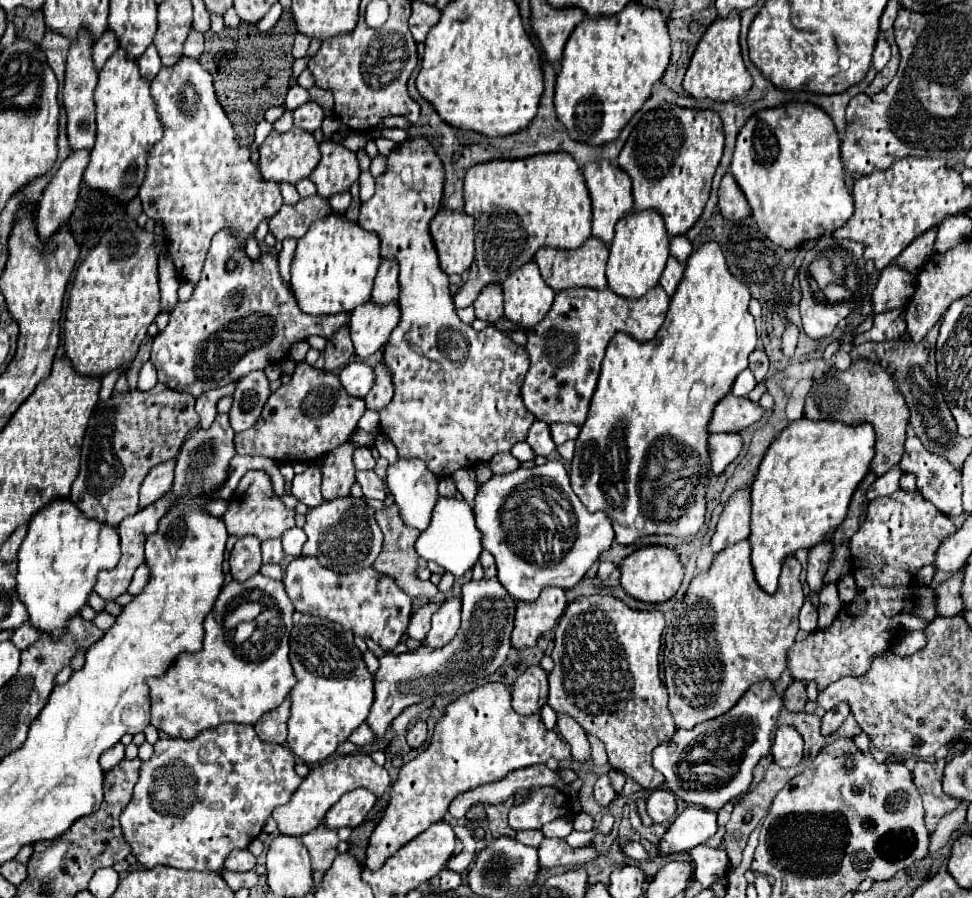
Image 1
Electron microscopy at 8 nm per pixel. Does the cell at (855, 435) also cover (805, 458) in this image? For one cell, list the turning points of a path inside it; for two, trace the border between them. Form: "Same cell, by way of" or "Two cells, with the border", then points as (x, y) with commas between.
Same cell, by way of (833, 451)

